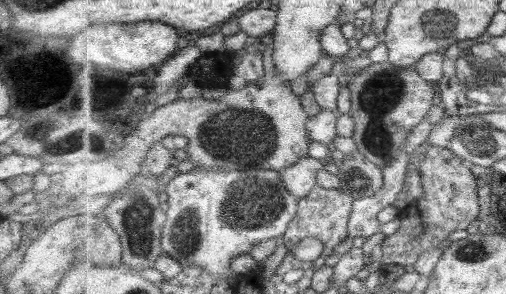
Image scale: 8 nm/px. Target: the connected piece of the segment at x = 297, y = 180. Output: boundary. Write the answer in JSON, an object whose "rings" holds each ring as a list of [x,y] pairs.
{"rings":[[[309,156],[291,167],[282,169],[280,173],[283,175],[283,181],[287,183],[287,189],[301,199],[309,196],[318,187],[317,177],[319,171],[325,169],[325,165],[325,161]]]}

